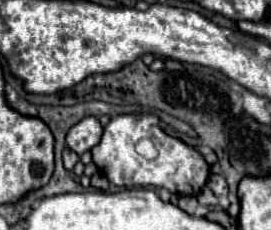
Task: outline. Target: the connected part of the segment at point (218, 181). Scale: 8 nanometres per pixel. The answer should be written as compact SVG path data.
M211 175L209 181L207 181L207 187L219 197L223 193L227 193L227 183L225 183L225 177L223 175Z

